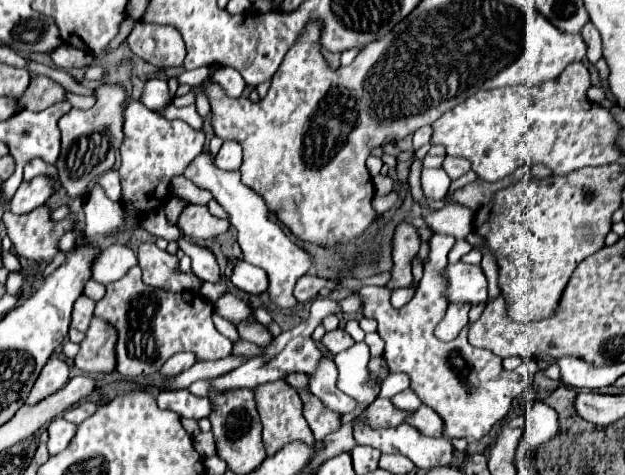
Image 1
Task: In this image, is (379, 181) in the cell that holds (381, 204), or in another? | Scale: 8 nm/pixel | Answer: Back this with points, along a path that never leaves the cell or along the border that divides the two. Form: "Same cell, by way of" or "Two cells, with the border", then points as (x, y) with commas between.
Two cells, with the border (376, 194), (377, 196), (387, 196), (394, 189), (396, 189)

